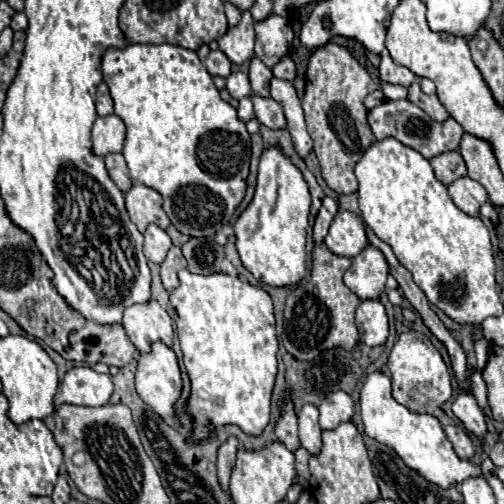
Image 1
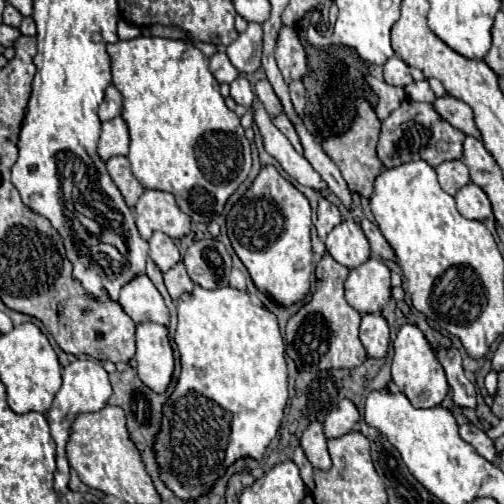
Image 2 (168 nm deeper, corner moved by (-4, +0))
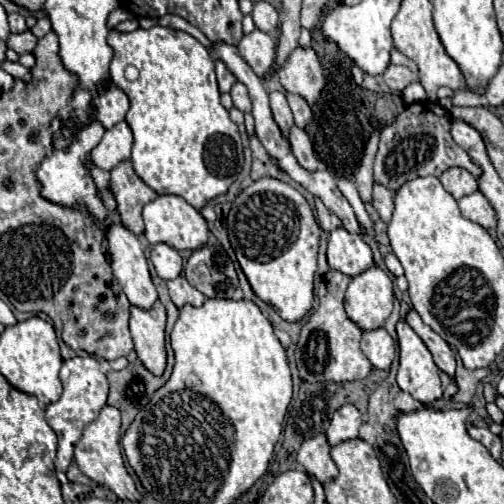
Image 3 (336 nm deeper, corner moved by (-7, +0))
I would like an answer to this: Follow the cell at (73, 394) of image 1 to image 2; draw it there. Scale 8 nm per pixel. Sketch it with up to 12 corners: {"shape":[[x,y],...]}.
{"shape":[[78,358],[46,412],[56,440],[54,490],[68,486],[66,442],[78,414],[112,396],[100,362]]}

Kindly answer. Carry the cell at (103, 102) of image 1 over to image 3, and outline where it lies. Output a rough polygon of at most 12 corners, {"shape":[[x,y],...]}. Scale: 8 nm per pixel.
{"shape":[[111,84],[95,98],[97,120],[111,128],[125,118],[129,98]]}

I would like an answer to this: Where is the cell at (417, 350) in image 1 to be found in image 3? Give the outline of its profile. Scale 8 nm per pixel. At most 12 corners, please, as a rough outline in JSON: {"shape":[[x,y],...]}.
{"shape":[[397,322],[397,384],[415,400],[439,400],[451,378],[407,322]]}

